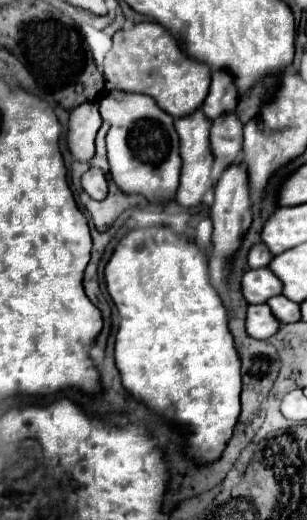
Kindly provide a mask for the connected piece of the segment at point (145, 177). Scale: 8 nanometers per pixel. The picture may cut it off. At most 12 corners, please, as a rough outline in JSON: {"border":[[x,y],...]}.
{"border":[[104,93],[114,183],[174,199],[174,117],[148,95]]}

